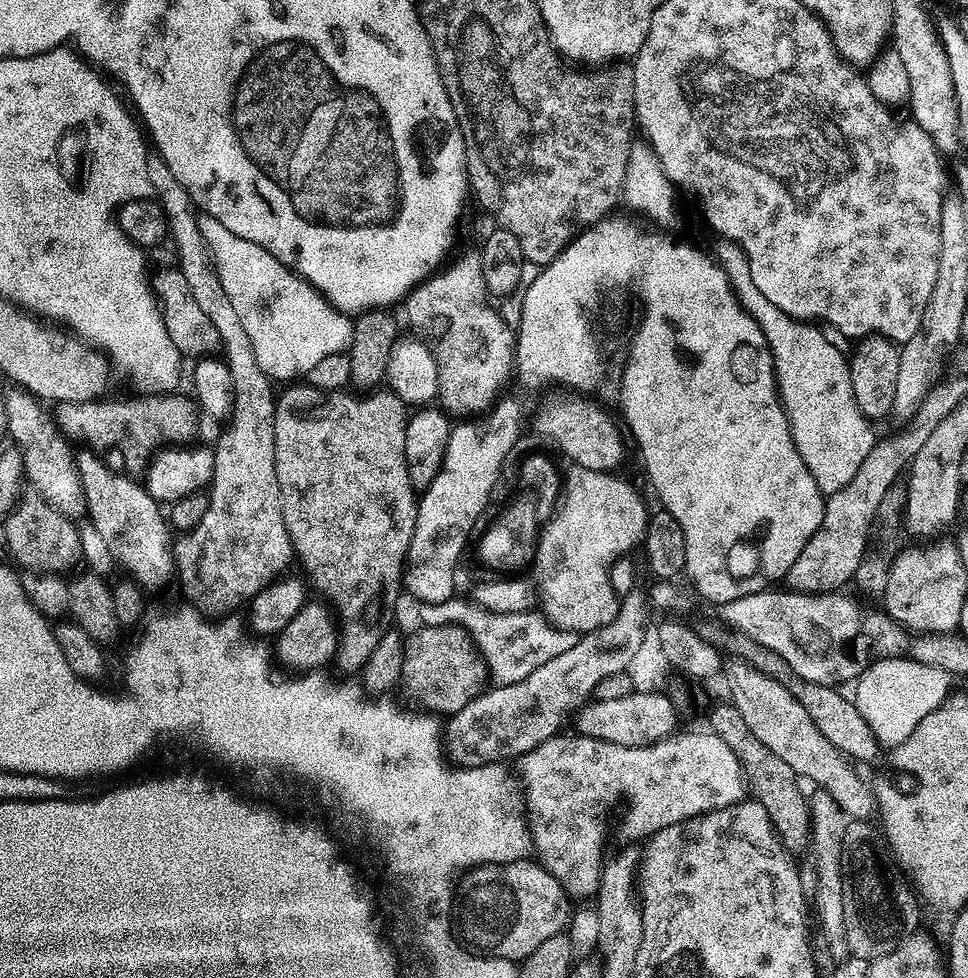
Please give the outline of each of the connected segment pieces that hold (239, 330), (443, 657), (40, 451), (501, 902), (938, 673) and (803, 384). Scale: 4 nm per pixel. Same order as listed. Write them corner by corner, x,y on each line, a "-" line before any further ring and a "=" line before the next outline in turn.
159,158
148,161
147,183
160,191
158,200
163,207
164,217
168,220
170,244
172,240
173,246
176,247
176,256
180,259
179,270
190,285
195,302
198,302
200,309
218,330
222,359
230,370
230,382
234,382
234,406
226,424
228,429
217,438
216,444
214,443
216,475
213,476
210,485
212,504
206,510
206,514
202,514
202,522
177,535
172,544
172,558
176,562
174,576
177,581
180,579
180,588
188,599
185,601
205,614
224,614
235,609
232,607
243,600
244,603
251,602
263,588
285,575
289,571
288,563
293,563
294,560
290,534
282,518
282,494
278,490
278,470
274,460
274,410
277,393
272,392
273,381
268,379
262,366
258,366
258,358
254,358
254,342
250,342
250,337
246,335
246,330
242,327
242,318
238,318
234,305
230,303
230,298
218,278
216,263
212,260
212,251
202,238
198,209
192,203
190,194
186,194
178,178
174,178
170,166
166,166
166,162
=
453,623
417,629
412,637
407,637
400,679
421,709
450,718
485,691
490,680
487,664
463,626
=
19,386
10,387
2,400
2,407
6,410
8,419
7,435
12,436
20,457
24,460
24,475
35,491
39,492
49,503
69,518
83,517
84,491
80,475
76,469
76,452
71,448
69,437
60,431
56,417
48,412
43,403
37,400
32,393
=
535,859
485,866
475,869
468,878
468,893
464,905
461,908
459,905
458,920
464,923
463,939
473,949
503,960
522,962
546,938
554,938
554,934
567,929
570,897
=
873,662
860,673
855,681
856,708
866,718
870,730
874,730
876,739
884,746
895,746
906,742
914,734
914,726
926,718
935,708
949,697
950,677
946,670
909,662
909,664
879,664
=
723,238
715,242
715,259
728,275
740,305
751,314
754,322
758,322
770,346
776,389
784,403
798,454
802,454
802,462
806,462
806,470
810,470
810,478
814,478
820,493
825,498
833,496
854,478
854,474
858,474
858,466
866,462
866,454
870,454
878,439
877,433
872,433
873,425
868,417
860,413
854,402
849,357
843,356
819,332
819,327
791,320
766,298
766,294
762,294
762,290
758,290
758,286
754,286
742,249

